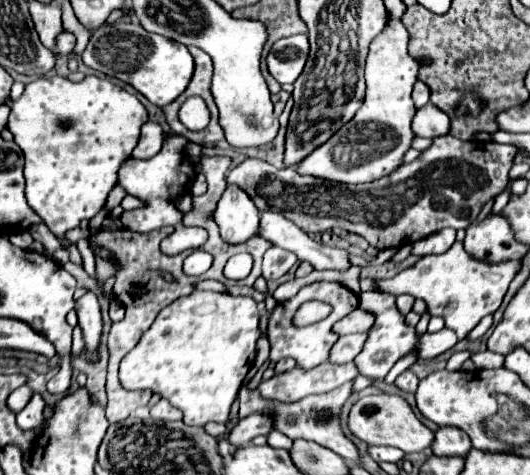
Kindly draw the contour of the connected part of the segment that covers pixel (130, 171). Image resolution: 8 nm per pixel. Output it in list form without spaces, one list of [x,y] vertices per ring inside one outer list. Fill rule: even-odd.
[[[171,134],[163,140],[163,148],[153,158],[149,158],[149,160],[129,158],[129,160],[125,160],[125,164],[121,164],[117,184],[121,188],[125,188],[127,194],[137,196],[145,204],[141,208],[135,208],[131,212],[121,214],[119,220],[123,222],[123,228],[145,234],[145,232],[151,232],[151,230],[157,230],[163,226],[179,226],[181,224],[183,214],[177,210],[175,200],[181,198],[183,194],[187,194],[193,180],[197,178],[195,164],[189,160],[189,156],[185,152],[187,144],[189,144],[189,140],[185,140],[185,136]]]

